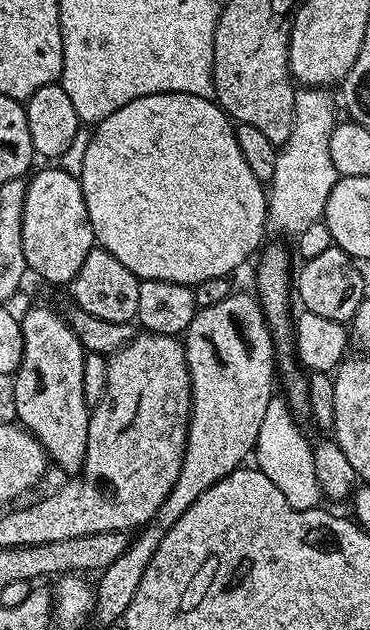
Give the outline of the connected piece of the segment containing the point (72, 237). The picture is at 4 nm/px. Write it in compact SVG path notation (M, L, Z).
M36 169L27 182L23 209L23 251L27 269L32 275L40 274L45 281L52 282L55 286L66 287L75 279L77 272L81 272L81 264L85 264L85 256L89 256L89 252L96 249L97 243L93 224L89 224L89 212L85 208L85 196L78 177L72 171L54 169Z

